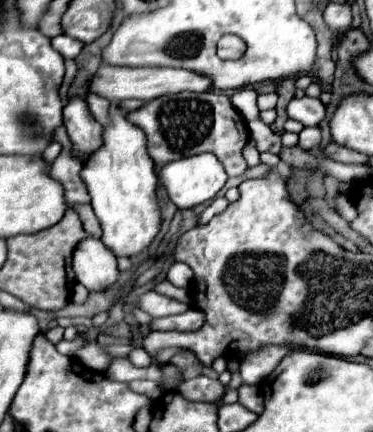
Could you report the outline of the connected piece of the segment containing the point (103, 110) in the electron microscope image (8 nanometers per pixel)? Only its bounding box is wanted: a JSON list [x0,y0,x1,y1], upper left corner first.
[87,94,111,126]

